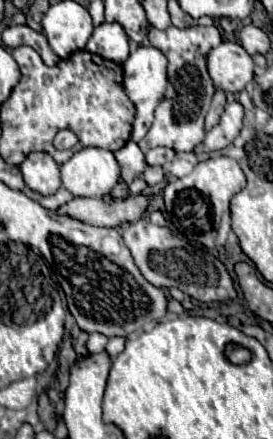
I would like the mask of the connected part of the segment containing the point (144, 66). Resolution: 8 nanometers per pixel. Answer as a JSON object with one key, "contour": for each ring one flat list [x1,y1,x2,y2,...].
{"contour":[[138,46,134,52,130,52,128,60,124,62,124,90,128,94,128,98,132,100,132,104,136,106,136,120,134,120,134,130,132,130,132,140,138,142,146,136,146,132,152,126,154,120,154,110,160,104,160,100,164,98,166,92,166,56,154,48,154,46]]}

